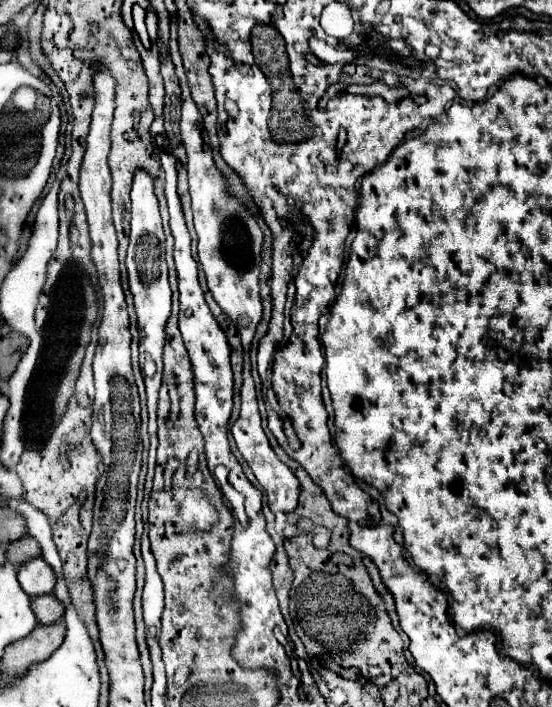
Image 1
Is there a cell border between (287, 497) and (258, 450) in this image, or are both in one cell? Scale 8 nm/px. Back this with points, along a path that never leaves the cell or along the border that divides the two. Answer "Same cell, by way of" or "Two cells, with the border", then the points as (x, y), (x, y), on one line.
Same cell, by way of (293, 491)

